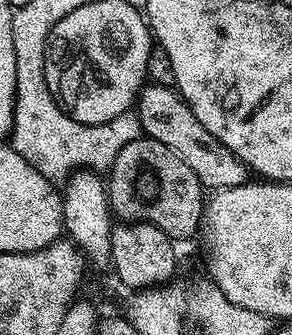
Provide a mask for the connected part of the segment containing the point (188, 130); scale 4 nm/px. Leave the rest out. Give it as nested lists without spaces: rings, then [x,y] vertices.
[[[146,84],[137,96],[135,112],[142,134],[177,152],[179,159],[183,159],[183,163],[187,163],[187,167],[195,171],[199,183],[206,190],[239,187],[250,180],[250,170],[246,169],[244,163],[230,149],[223,147],[223,143],[219,143],[219,139],[215,139],[215,135],[211,135],[207,127],[199,123],[199,119],[195,119],[195,111],[191,111],[191,107],[174,86]]]

